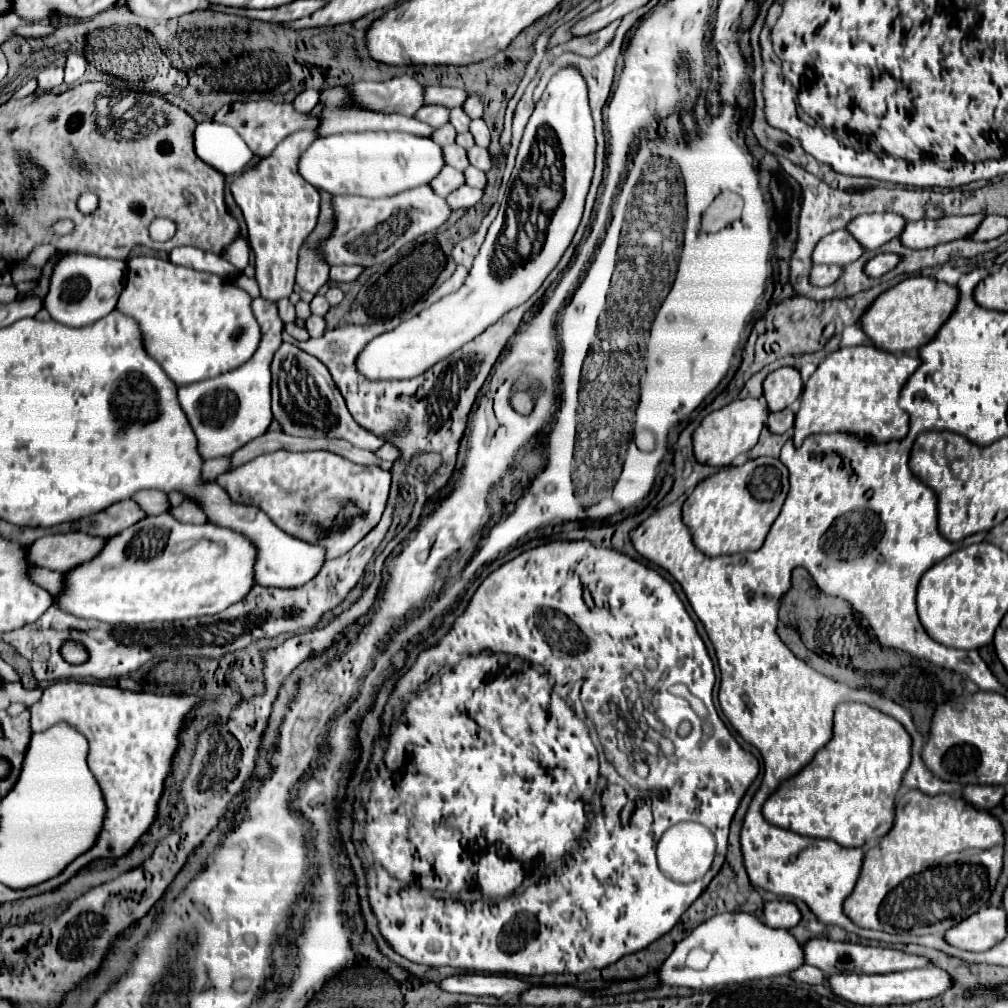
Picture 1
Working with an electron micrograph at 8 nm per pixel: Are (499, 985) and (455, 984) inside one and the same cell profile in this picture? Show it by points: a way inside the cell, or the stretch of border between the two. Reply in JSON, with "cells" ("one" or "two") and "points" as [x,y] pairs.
{"cells":"one","points":[[477,988]]}

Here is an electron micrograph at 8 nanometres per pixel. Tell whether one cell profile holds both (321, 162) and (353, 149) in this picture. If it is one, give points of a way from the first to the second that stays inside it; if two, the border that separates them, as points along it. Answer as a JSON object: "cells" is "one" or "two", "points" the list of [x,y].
{"cells":"one","points":[[334,153]]}

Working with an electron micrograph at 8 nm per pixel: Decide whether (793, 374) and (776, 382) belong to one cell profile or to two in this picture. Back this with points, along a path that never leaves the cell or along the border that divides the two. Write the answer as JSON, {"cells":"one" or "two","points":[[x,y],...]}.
{"cells":"one","points":[[782,372]]}

